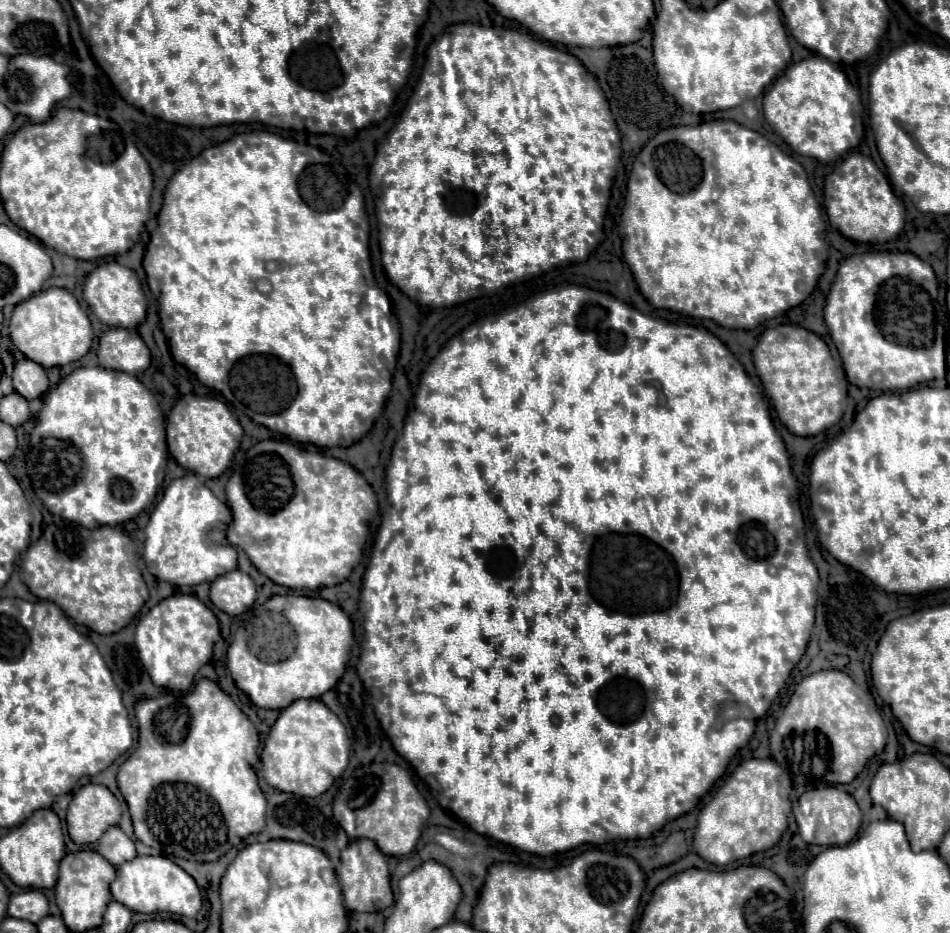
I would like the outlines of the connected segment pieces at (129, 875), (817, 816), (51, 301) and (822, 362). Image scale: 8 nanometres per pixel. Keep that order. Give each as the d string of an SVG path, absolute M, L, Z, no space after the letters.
M134 857L116 869L116 879L110 885L112 897L136 913L178 913L196 917L202 907L202 895L196 881L166 857Z
M832 785L806 791L798 801L796 823L798 823L800 835L806 843L846 845L856 837L856 833L860 829L860 821L862 821L862 811L860 811L858 803L854 801L854 797Z
M50 287L16 305L10 319L10 339L26 359L50 369L82 359L92 345L92 325L76 297L58 287Z
M798 325L766 329L752 351L752 359L778 419L790 433L798 437L812 437L840 421L844 385L836 377L836 365L828 345L816 333Z

